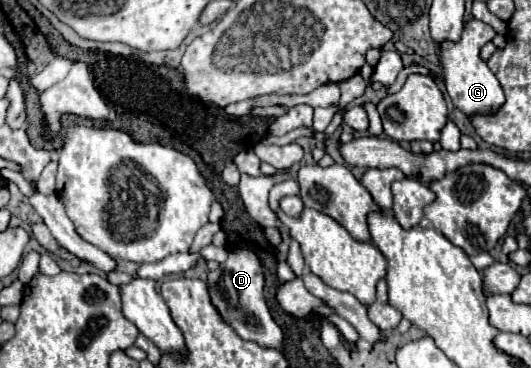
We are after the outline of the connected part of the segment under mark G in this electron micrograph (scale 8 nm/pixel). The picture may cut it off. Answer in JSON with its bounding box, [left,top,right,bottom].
[440,20,504,116]

